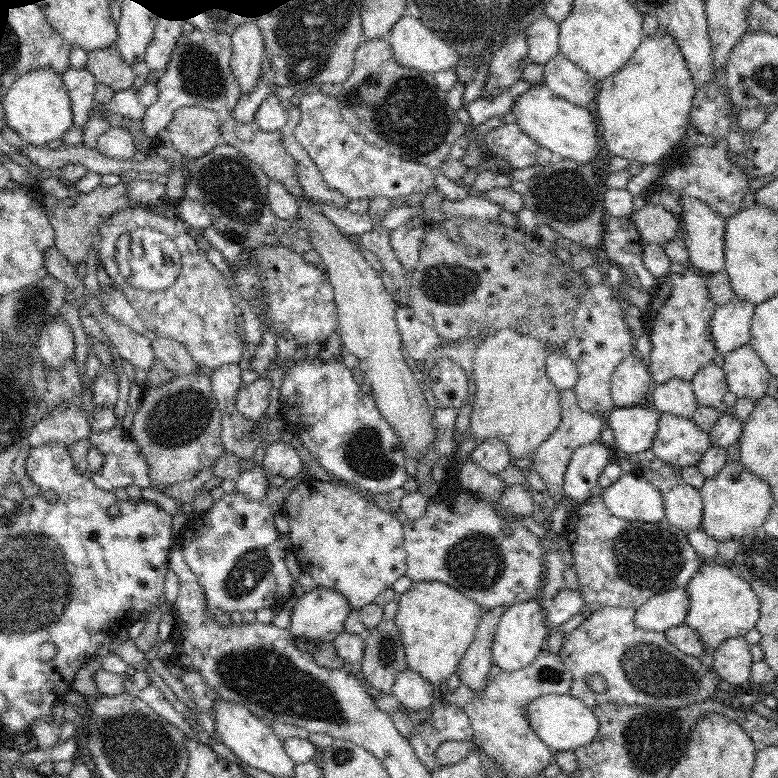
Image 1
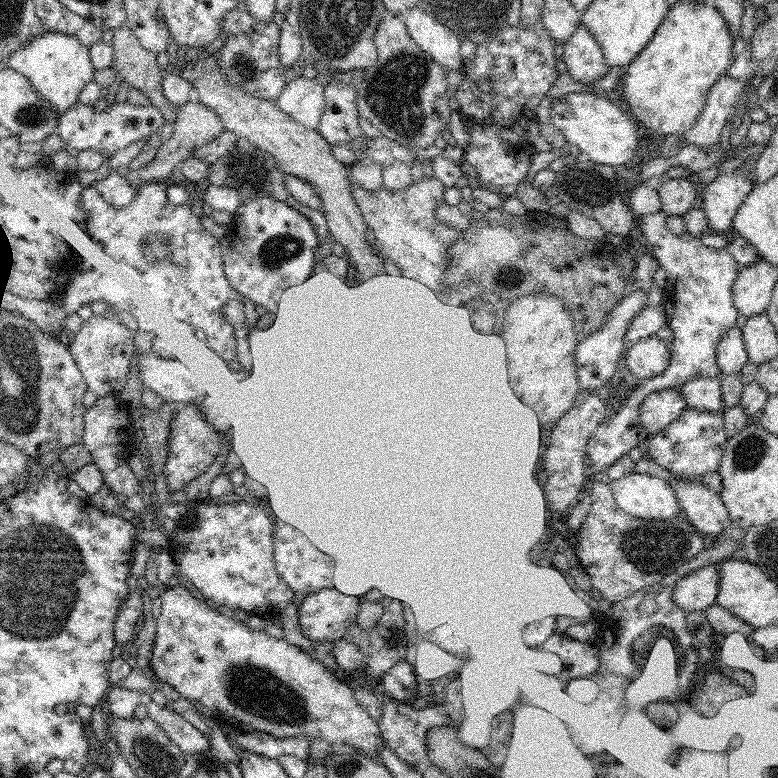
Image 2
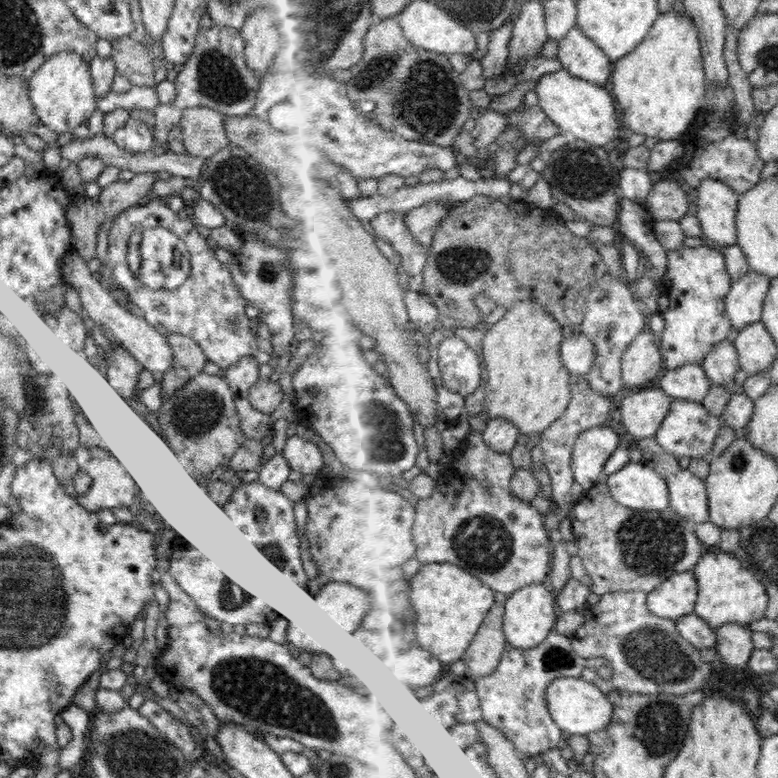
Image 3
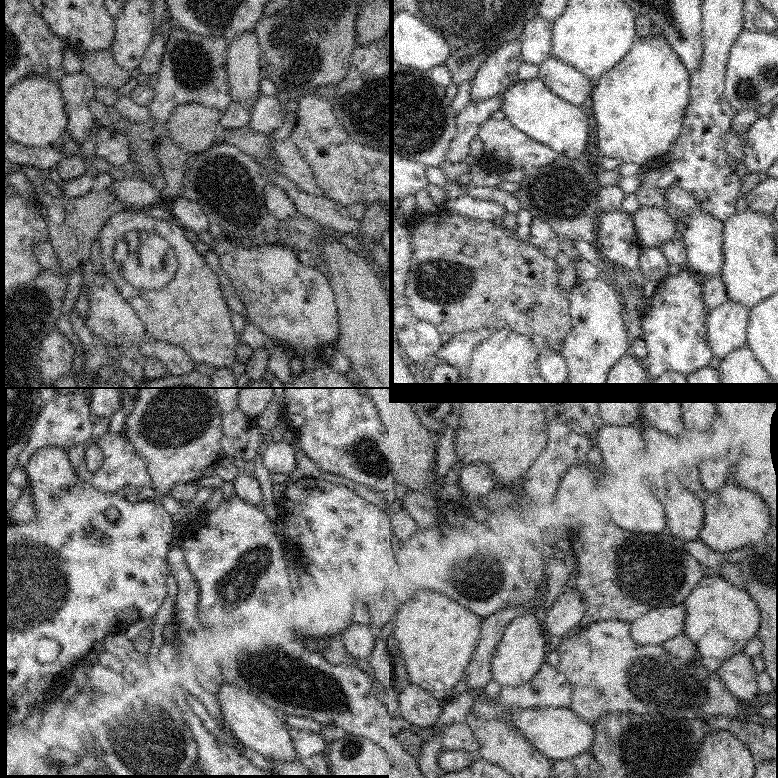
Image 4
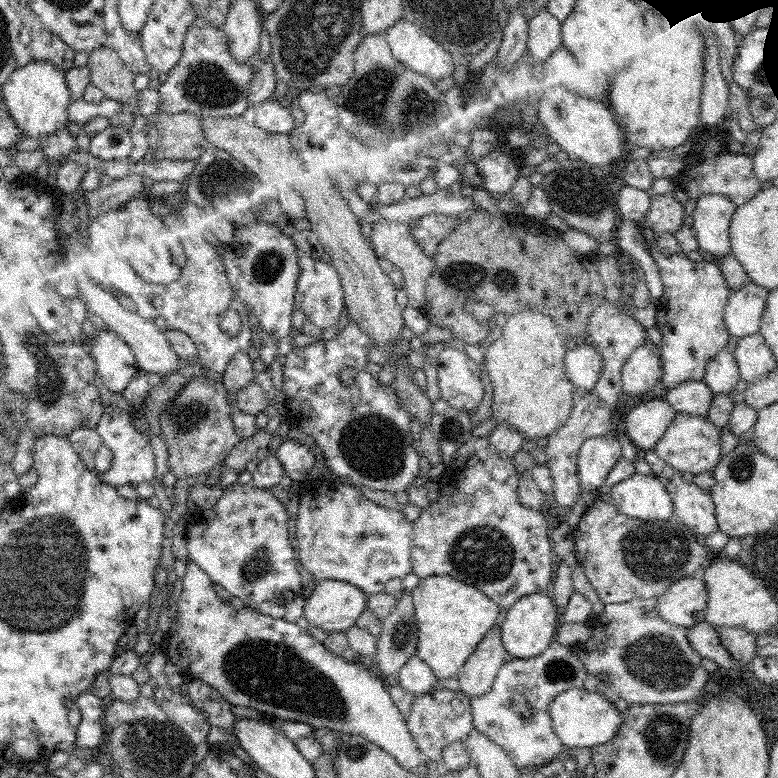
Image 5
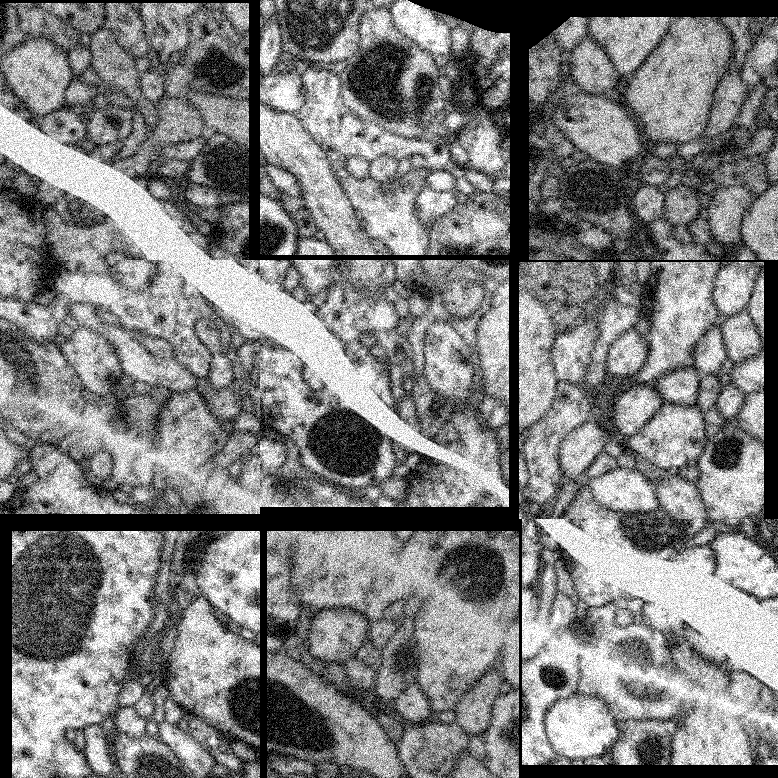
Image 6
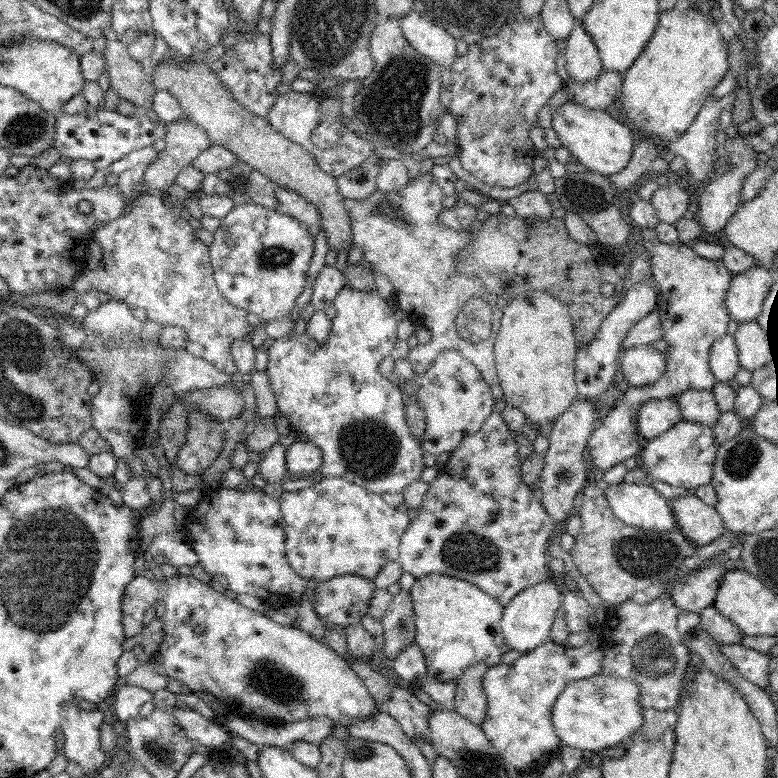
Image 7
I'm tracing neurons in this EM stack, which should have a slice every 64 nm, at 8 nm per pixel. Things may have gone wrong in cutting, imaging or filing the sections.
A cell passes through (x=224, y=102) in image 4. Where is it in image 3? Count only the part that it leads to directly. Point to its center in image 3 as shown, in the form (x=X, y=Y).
(x=218, y=77)

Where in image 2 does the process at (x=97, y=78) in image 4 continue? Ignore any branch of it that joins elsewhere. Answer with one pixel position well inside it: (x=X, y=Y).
(x=139, y=67)

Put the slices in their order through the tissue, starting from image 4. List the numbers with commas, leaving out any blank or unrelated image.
4, 1, 3, 5, 6, 2, 7

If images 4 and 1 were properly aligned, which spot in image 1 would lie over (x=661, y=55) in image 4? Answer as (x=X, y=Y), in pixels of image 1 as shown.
(x=663, y=58)

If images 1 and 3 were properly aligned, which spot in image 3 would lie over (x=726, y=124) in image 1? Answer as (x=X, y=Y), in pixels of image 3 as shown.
(x=736, y=106)

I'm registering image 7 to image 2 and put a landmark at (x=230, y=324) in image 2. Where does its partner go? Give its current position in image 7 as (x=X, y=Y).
(x=222, y=334)

